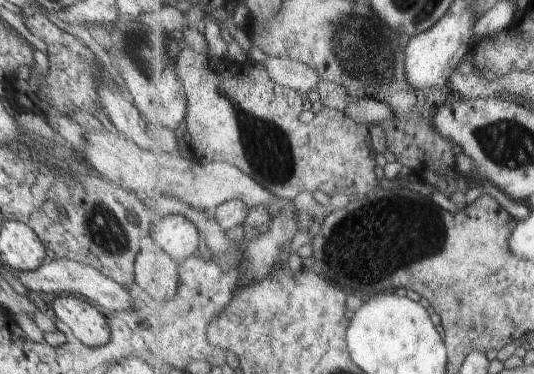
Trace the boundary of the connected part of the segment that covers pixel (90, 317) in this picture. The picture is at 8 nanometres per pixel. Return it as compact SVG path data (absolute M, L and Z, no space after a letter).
M60 296L54 300L54 313L72 330L76 339L88 347L100 347L109 342L110 330L107 319L96 306L83 297Z

